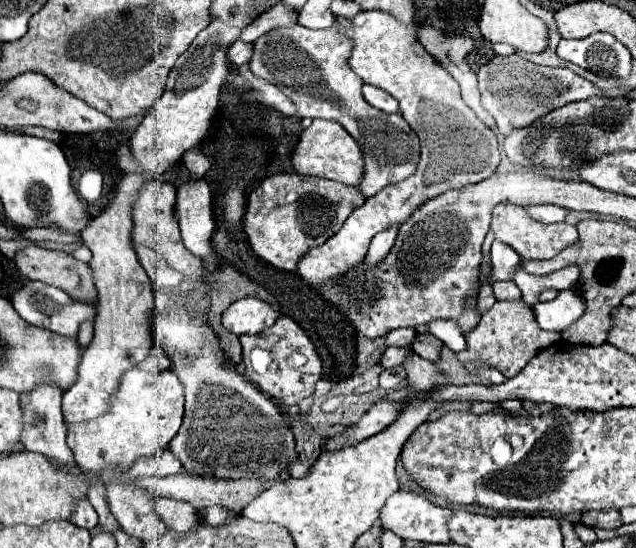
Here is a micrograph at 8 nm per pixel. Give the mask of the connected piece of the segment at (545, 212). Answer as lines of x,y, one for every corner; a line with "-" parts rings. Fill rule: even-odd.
528,205
526,213
530,213
534,221
542,221
542,223
558,223
564,221
566,217
566,209
556,205

